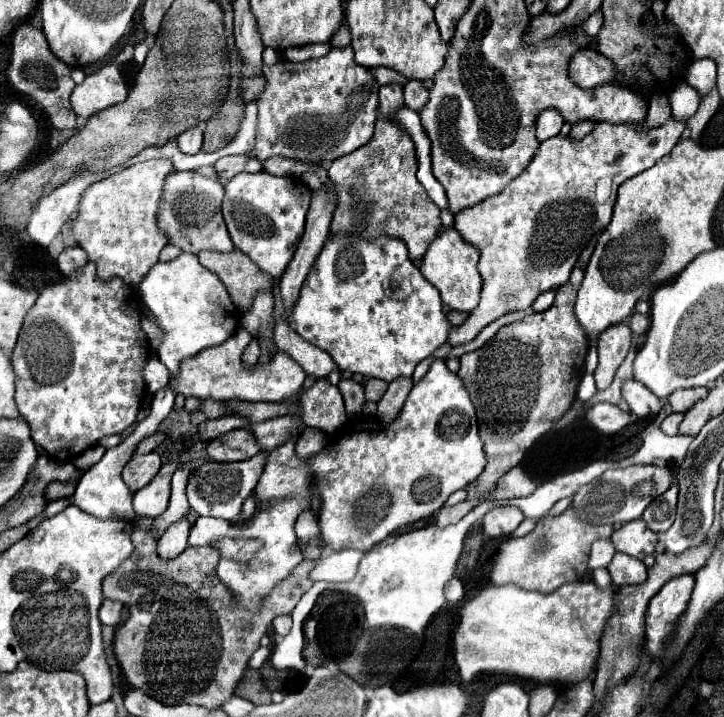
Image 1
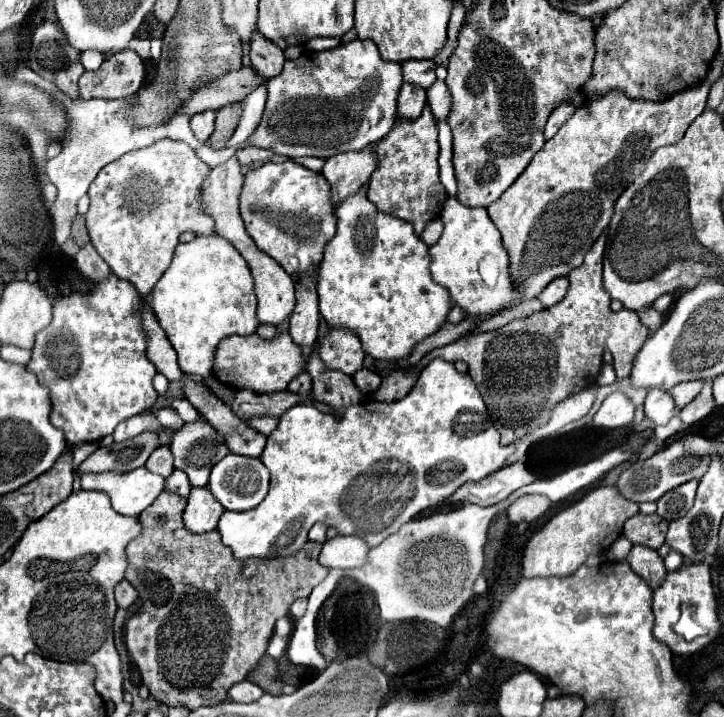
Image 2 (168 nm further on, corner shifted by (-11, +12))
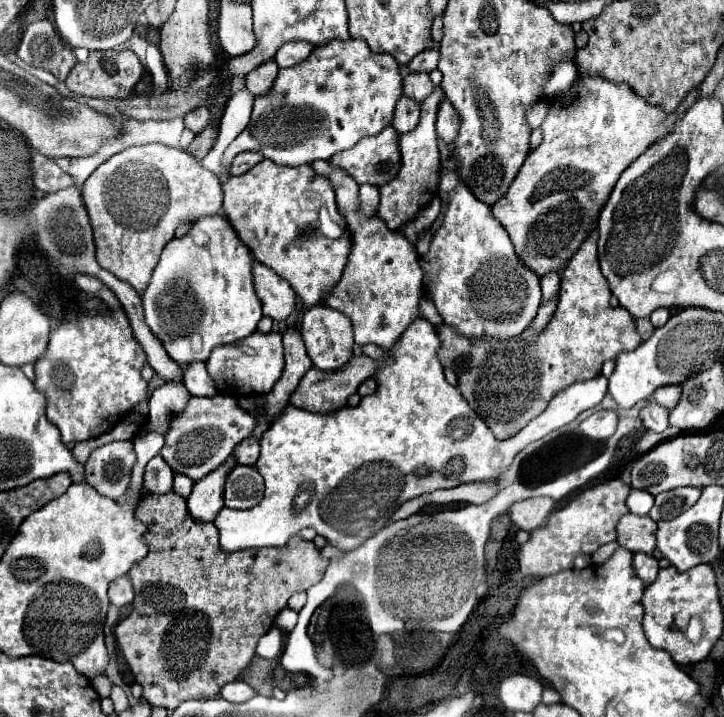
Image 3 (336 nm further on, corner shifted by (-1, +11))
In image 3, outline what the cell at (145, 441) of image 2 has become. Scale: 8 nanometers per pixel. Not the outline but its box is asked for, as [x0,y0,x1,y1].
[84,441,136,499]

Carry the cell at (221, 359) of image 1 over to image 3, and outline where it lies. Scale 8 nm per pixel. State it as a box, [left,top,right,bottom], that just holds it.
[206,333,284,397]

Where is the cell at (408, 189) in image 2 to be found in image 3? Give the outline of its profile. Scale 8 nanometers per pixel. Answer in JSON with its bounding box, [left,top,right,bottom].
[376,87,444,231]

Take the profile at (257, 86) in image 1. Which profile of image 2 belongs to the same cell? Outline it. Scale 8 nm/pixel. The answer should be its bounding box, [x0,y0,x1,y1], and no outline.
[178,68,262,116]

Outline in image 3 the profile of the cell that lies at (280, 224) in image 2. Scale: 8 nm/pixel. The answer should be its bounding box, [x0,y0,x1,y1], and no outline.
[222,159,350,307]

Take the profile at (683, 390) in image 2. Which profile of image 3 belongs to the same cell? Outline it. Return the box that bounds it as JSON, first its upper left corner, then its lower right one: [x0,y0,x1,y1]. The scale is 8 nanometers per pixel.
[654,385,682,411]

